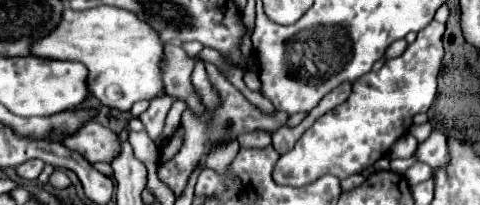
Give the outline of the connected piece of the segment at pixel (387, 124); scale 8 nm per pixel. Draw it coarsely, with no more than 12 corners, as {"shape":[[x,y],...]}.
{"shape":[[444,25],[354,83],[278,159],[274,181],[346,179],[436,97]]}

